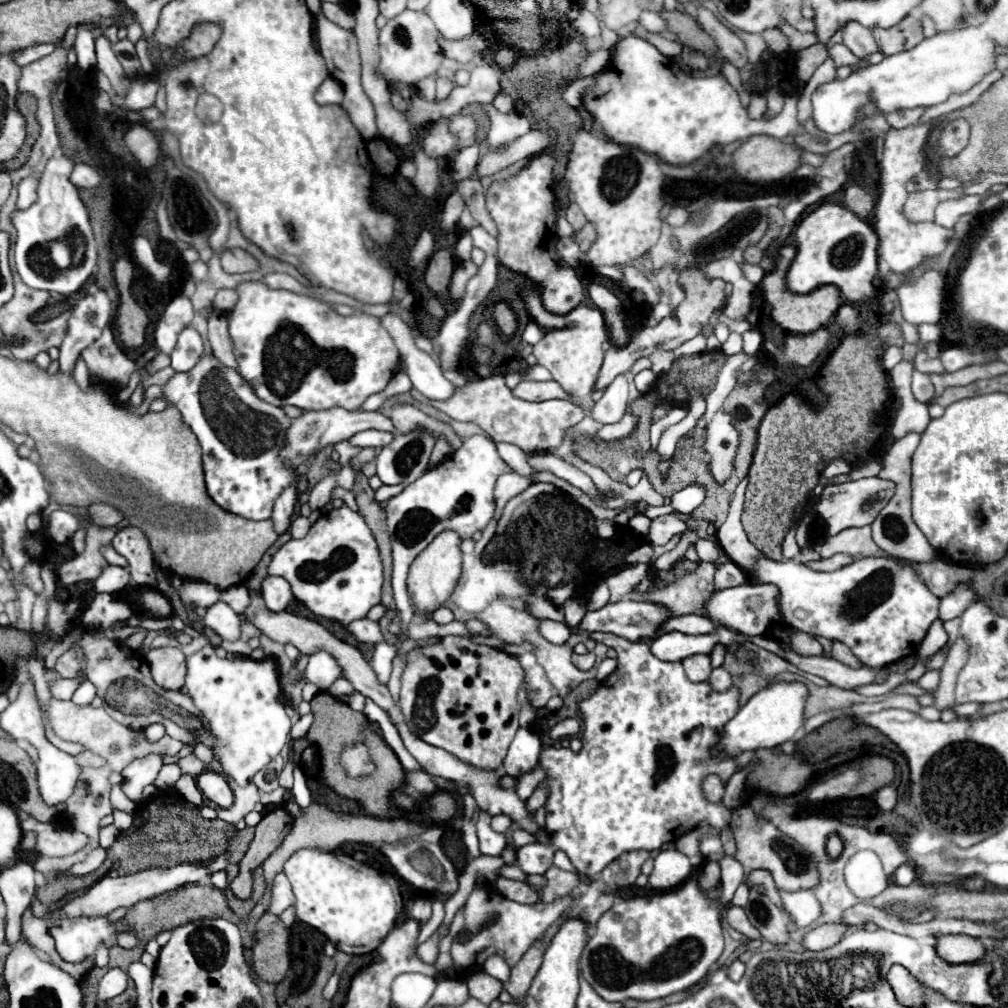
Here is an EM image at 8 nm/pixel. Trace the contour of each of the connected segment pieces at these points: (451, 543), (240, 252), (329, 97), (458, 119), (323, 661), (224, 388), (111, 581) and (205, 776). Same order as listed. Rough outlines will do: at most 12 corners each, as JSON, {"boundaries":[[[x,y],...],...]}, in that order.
{"boundaries":[[[440,533],[410,565],[416,613],[450,599],[462,571],[460,537]],[[226,249],[220,259],[226,273],[258,269],[244,249]],[[328,77],[316,91],[320,105],[340,105],[344,89]],[[470,115],[450,119],[460,137],[458,151],[476,143],[476,121]],[[324,651],[310,655],[306,679],[328,689],[340,673]],[[212,355],[164,385],[202,445],[208,495],[270,519],[310,463],[290,417]],[[104,567],[94,591],[122,593],[130,587],[128,569]],[[206,771],[196,779],[204,797],[218,807],[232,805],[232,789],[222,775]]]}

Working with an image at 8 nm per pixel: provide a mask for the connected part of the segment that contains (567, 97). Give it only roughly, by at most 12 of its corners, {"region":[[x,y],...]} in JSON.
{"region":[[594,77],[576,79],[564,89],[562,99],[570,107],[582,105],[582,91]]}

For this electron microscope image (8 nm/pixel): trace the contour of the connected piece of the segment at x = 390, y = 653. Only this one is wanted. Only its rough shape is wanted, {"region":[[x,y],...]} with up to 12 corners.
{"region":[[376,643],[372,669],[388,683],[396,645]]}

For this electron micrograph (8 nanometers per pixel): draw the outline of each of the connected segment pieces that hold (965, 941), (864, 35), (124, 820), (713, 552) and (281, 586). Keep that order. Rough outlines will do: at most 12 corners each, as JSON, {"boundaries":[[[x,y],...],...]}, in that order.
{"boundaries":[[[968,935],[938,939],[948,963],[978,961],[986,947]],[[856,21],[842,27],[842,41],[860,59],[878,51],[870,29]],[[114,811],[114,825],[126,831],[132,825],[132,815]],[[696,539],[698,557],[714,563],[722,553],[710,539]],[[266,575],[262,597],[272,611],[284,611],[294,599],[284,577]]]}

